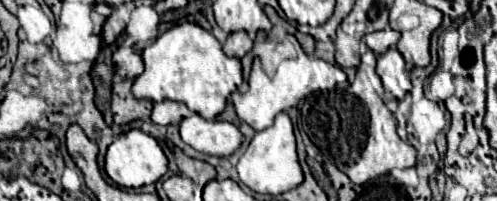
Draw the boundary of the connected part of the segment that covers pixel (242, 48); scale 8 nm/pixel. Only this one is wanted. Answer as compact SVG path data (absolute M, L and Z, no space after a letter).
M240 30L240 32L232 32L228 36L228 40L224 42L224 54L226 56L236 56L236 58L242 58L244 54L248 54L252 50L252 40L250 36Z

